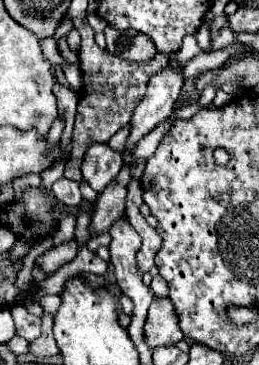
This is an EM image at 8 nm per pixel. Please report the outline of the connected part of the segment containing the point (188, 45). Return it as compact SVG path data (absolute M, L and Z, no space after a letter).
M186 35L182 47L180 47L176 53L170 55L170 63L180 63L180 67L184 67L184 65L186 65L194 55L198 55L200 51L202 51L202 49L198 47L196 37L194 37L194 35Z

